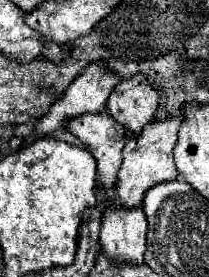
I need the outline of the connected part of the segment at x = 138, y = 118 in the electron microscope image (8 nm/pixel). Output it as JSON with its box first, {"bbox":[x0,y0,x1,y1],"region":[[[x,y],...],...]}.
{"bbox":[106,75,158,135],"region":[[[140,75],[128,77],[112,89],[106,109],[118,123],[128,127],[134,135],[140,135],[142,129],[154,119],[158,93],[148,79]]]}

